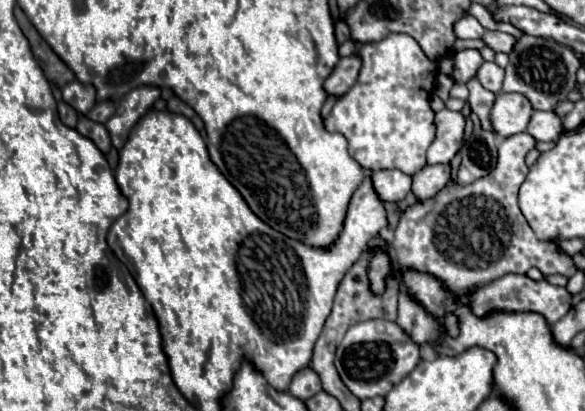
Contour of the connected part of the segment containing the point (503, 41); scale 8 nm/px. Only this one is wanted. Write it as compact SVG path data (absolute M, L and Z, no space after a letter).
M484 30L482 34L482 40L488 48L492 48L494 52L510 52L514 48L514 42L516 38L510 36L510 34L504 34L504 32L496 32L496 30Z

